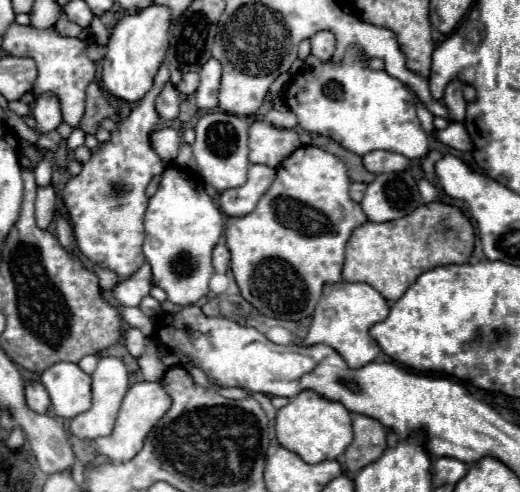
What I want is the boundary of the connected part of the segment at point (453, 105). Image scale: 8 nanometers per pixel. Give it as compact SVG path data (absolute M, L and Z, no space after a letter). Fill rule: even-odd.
M452 80L444 92L444 106L448 108L448 120L452 122L464 122L466 118L466 100L462 96L462 82L460 80Z

